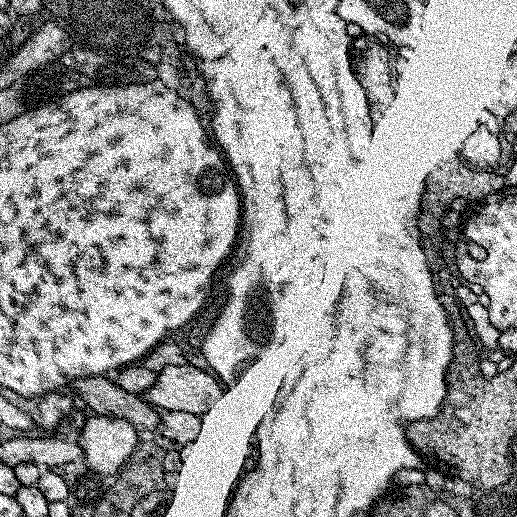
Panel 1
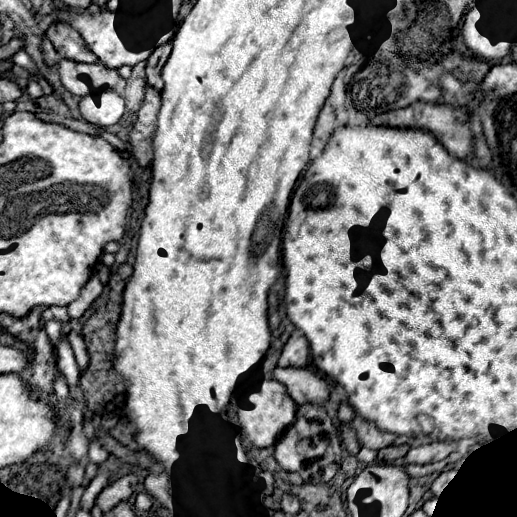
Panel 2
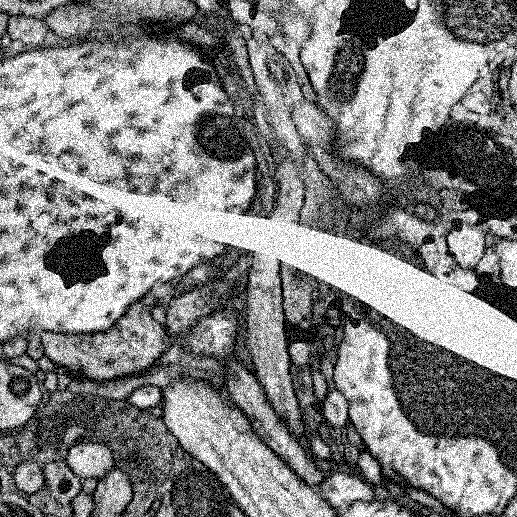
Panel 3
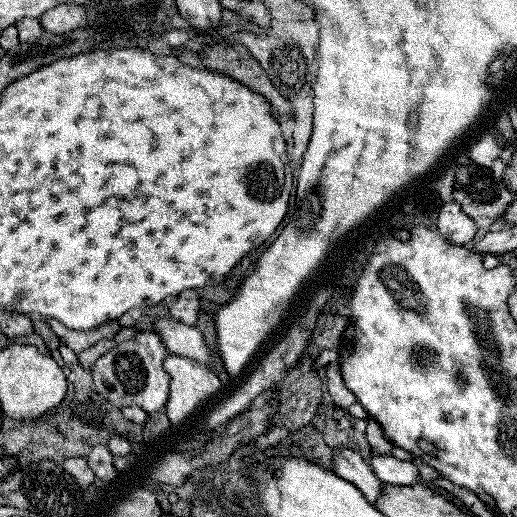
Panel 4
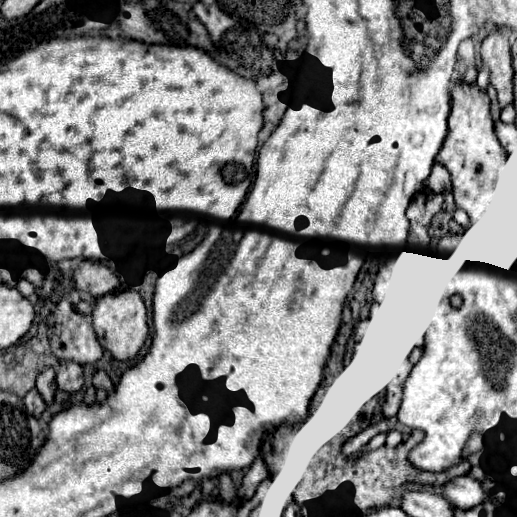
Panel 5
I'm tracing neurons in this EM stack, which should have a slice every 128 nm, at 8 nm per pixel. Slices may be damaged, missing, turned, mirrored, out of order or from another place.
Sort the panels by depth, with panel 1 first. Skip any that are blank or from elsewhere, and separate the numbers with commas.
1, 5, 2, 4, 3

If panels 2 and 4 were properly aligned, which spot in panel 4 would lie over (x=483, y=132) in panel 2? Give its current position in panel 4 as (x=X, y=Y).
(x=178, y=24)

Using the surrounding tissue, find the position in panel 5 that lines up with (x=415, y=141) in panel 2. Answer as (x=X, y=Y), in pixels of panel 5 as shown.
(x=190, y=65)

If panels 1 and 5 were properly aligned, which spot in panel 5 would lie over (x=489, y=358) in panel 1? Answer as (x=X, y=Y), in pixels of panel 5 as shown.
(x=391, y=419)

